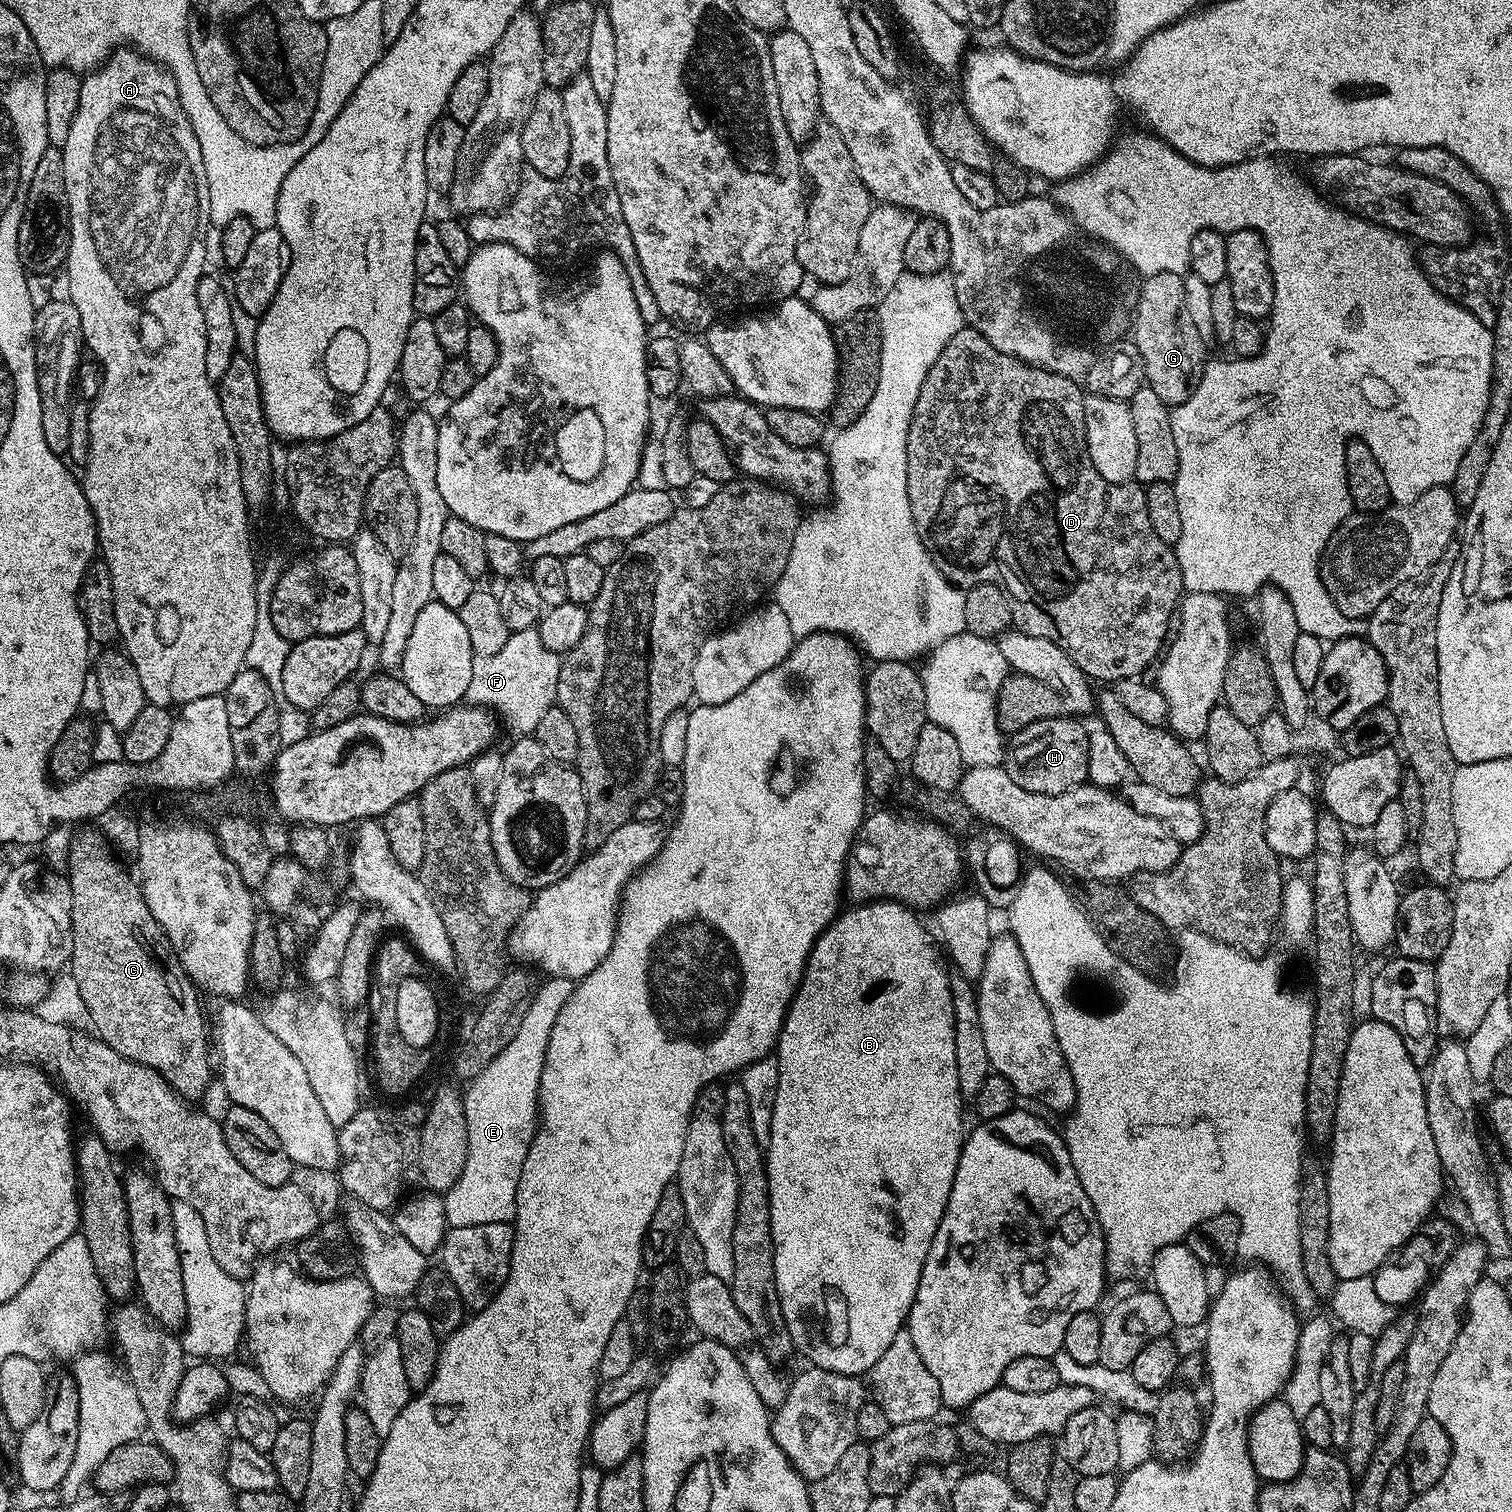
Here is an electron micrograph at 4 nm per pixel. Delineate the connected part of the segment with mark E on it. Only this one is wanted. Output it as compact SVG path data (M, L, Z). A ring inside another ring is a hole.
M550 976L532 993L532 1005L522 1018L522 1027L510 1046L467 1085L464 1097L468 1157L458 1182L443 1193L448 1228L478 1226L482 1222L512 1224L516 1218L516 1191L522 1174L522 1162L532 1145L538 1127L540 1079L550 1030L572 996L573 981Z

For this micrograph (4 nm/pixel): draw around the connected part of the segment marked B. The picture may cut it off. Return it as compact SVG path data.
M886 899L860 902L849 912L841 911L810 950L804 976L792 996L788 1013L784 1015L780 1039L774 1049L778 1062L778 1094L774 1094L770 1134L766 1141L766 1167L770 1234L774 1242L774 1278L782 1318L788 1327L793 1349L799 1355L801 1352L809 1365L847 1376L863 1377L867 1374L874 1362L882 1358L886 1346L894 1342L894 1334L905 1327L914 1294L918 1294L918 1278L922 1278L922 1266L926 1262L930 1242L934 1242L938 1222L954 1186L954 1170L958 1170L958 1158L966 1135L966 1100L960 1094L958 1066L954 1062L954 1002L950 976L944 973L941 949L932 945L933 933L928 933L916 921L916 916L917 913L907 904Z

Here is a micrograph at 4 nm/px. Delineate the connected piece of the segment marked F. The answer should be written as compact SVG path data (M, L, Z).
M539 627L513 632L498 654L473 655L470 686L466 686L464 700L469 705L498 714L503 725L505 722L513 732L513 737L531 737L542 714L556 704L560 661L561 657L542 642Z

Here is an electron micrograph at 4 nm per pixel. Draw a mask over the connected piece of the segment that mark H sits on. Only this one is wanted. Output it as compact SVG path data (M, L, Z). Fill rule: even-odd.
M1068 714L1058 718L1042 718L1011 733L1002 766L1010 774L1010 778L1014 778L1018 786L1022 786L1022 790L1053 796L1087 781L1088 729L1076 720L1079 719Z

